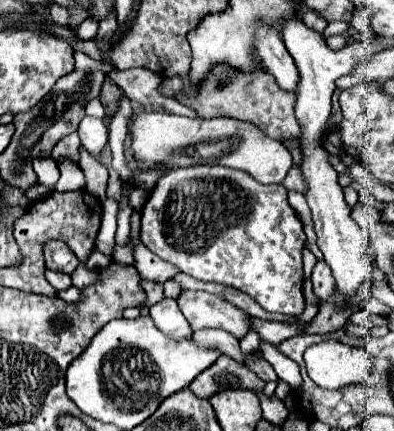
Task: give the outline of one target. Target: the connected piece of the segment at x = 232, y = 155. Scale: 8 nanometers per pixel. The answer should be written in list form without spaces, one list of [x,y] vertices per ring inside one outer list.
[[[141,111],[141,113],[133,113],[131,115],[131,125],[129,125],[129,141],[125,145],[125,149],[129,153],[133,153],[133,157],[137,157],[137,161],[141,161],[141,165],[165,165],[167,169],[173,167],[191,167],[191,165],[223,165],[223,167],[233,167],[233,169],[241,169],[247,171],[253,179],[257,179],[259,183],[280,184],[287,171],[291,169],[291,153],[287,151],[287,147],[271,137],[267,137],[265,133],[261,133],[261,129],[257,129],[251,123],[245,121],[237,121],[237,119],[191,119],[191,117],[179,117],[179,115],[167,115],[165,111]]]

